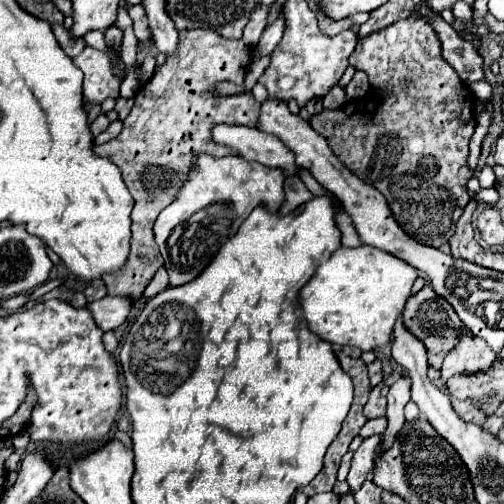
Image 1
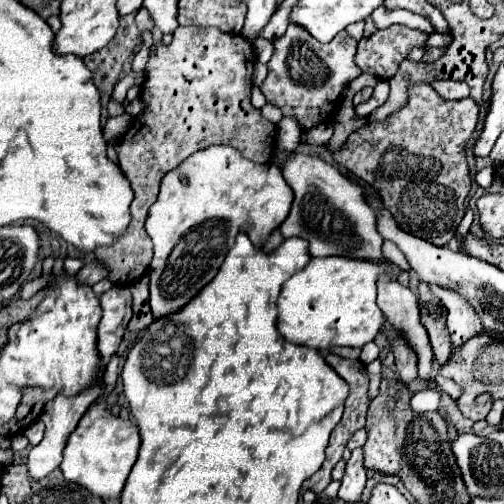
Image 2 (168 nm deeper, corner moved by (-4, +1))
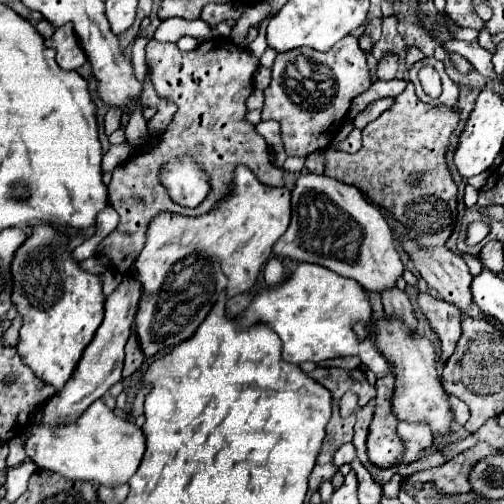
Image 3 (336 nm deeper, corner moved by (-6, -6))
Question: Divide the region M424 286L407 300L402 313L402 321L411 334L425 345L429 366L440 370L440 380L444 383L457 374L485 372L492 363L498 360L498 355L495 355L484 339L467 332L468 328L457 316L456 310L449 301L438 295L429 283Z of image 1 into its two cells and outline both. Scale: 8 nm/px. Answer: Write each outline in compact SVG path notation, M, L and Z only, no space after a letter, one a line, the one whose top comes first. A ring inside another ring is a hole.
M429 283L424 286L407 300L402 313L402 321L411 334L425 345L429 366L440 370L445 357L458 344L459 331L468 331L468 328L457 316L456 310L449 304L449 301L438 295Z
M459 331L458 344L445 357L440 368L440 380L446 383L457 374L485 372L498 360L497 357L484 339L467 331Z

